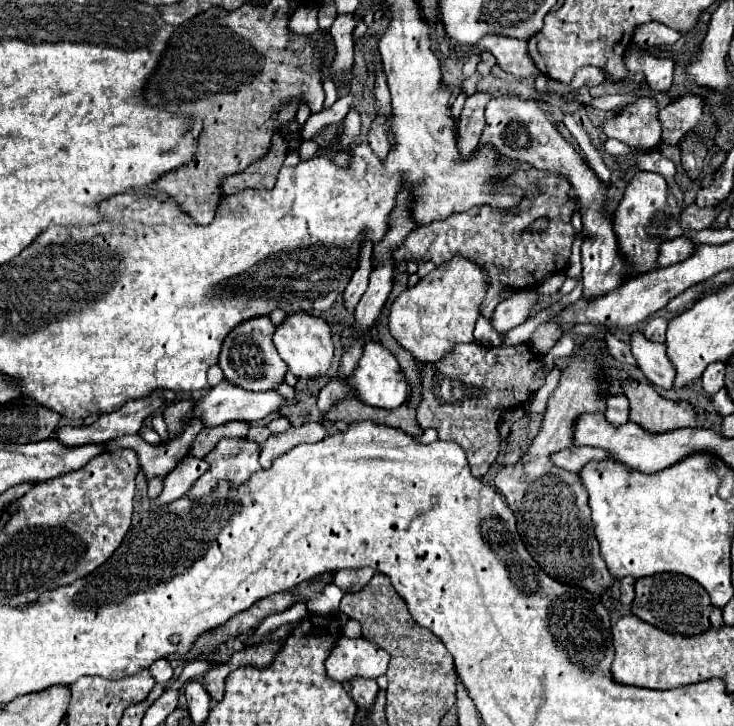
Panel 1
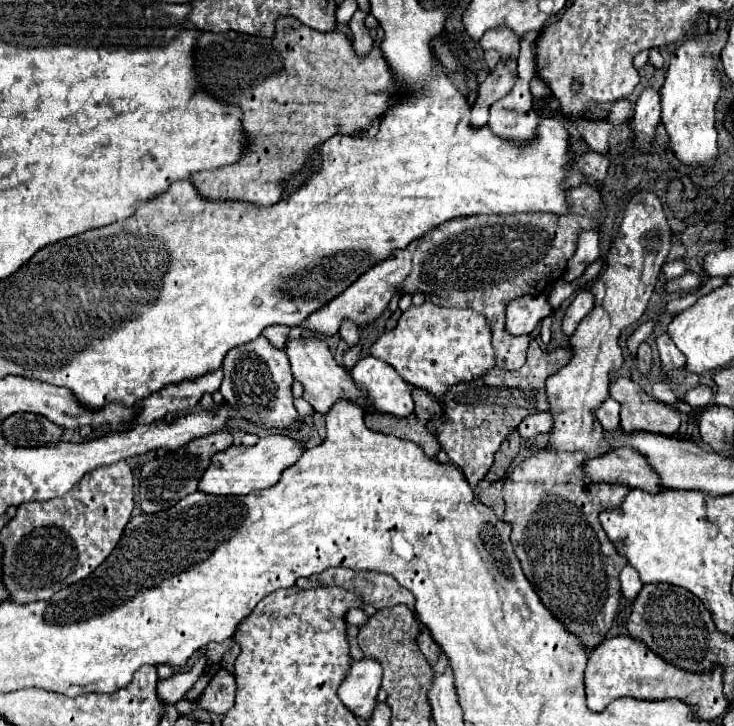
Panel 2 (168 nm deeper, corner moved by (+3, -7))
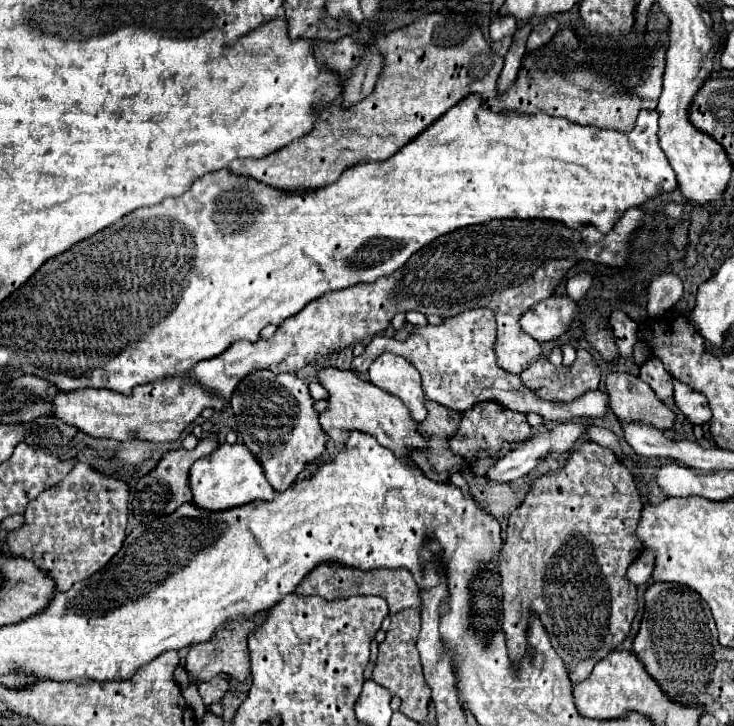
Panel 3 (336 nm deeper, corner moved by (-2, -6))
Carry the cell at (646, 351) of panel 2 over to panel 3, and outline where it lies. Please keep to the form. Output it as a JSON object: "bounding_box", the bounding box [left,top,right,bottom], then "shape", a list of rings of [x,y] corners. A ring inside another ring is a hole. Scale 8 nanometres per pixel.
{"bounding_box":[639,360,673,402],"shape":[[[661,360],[643,362],[639,378],[653,388],[653,392],[657,394],[659,400],[665,402],[667,398],[673,396],[673,382],[671,382],[671,376],[667,374],[667,370],[663,368]]]}

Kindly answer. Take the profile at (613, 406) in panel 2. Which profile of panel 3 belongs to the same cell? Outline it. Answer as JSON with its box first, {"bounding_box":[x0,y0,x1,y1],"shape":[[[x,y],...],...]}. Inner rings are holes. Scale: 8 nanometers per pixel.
{"bounding_box":[351,308,609,422],"shape":[[[475,308],[459,316],[453,316],[451,320],[447,318],[441,326],[415,326],[415,334],[409,336],[405,342],[389,340],[387,336],[375,336],[367,344],[365,354],[353,358],[351,372],[363,374],[377,356],[381,356],[383,352],[393,352],[407,358],[419,370],[423,378],[423,390],[429,400],[457,412],[465,412],[479,402],[497,402],[509,410],[535,412],[545,420],[553,422],[555,420],[567,422],[577,418],[597,420],[605,416],[609,398],[599,390],[587,392],[573,402],[541,400],[533,390],[521,384],[519,376],[509,374],[497,366],[493,344],[495,344],[495,314],[489,308]]]}

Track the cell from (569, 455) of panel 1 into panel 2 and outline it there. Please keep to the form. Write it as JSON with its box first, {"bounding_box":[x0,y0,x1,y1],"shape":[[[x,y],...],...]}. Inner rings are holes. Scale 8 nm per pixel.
{"bounding_box":[582,447,662,493],"shape":[[[618,447],[610,453],[584,461],[582,473],[586,477],[592,477],[594,481],[620,481],[650,493],[656,493],[662,487],[660,479],[648,467],[644,457],[640,457],[640,453],[636,453],[634,449],[626,447]]]}

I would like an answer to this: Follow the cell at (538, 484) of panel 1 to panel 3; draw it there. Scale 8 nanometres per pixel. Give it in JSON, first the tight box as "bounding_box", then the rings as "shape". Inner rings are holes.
{"bounding_box":[499,442,643,686],"shape":[[[583,442],[569,454],[567,464],[559,472],[551,472],[533,482],[533,490],[527,494],[525,502],[509,518],[507,542],[499,560],[503,580],[503,632],[509,658],[515,666],[527,652],[527,624],[531,612],[537,614],[543,628],[549,632],[553,650],[569,668],[573,686],[587,680],[595,664],[629,636],[639,598],[637,586],[627,580],[625,572],[643,550],[635,534],[641,508],[643,502],[629,470],[611,450],[595,442]]]}

